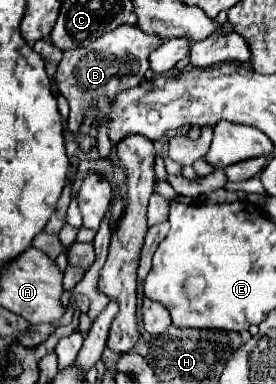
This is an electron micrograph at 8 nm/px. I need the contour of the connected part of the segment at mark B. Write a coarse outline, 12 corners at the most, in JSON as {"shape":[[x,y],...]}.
{"shape":[[120,25],[64,51],[68,129],[100,97],[136,87],[164,39]]}

